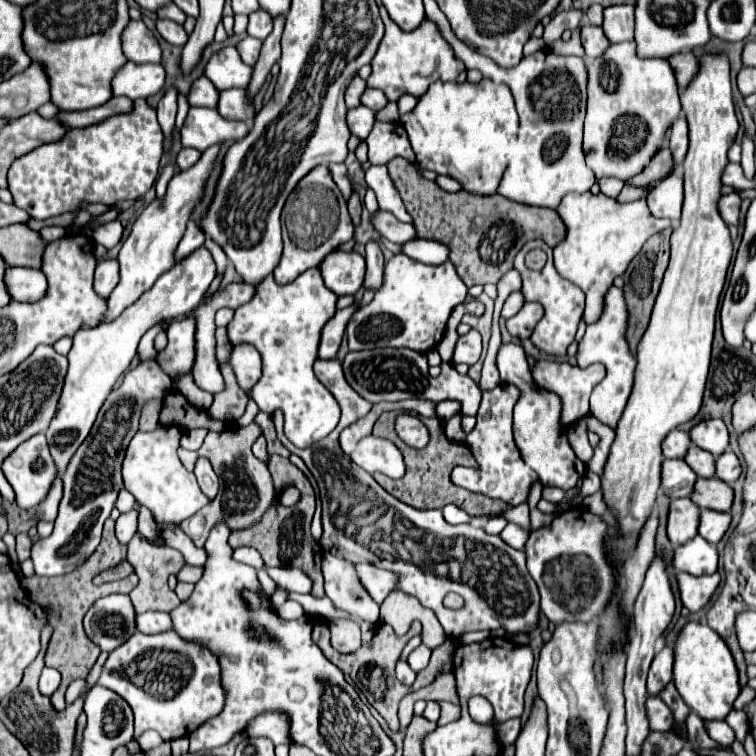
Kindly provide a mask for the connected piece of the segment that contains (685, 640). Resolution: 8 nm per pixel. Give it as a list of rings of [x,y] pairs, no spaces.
[[[687,622],[677,636],[673,654],[673,684],[683,702],[703,720],[723,720],[733,710],[733,702],[741,692],[735,662],[723,638],[707,624]]]

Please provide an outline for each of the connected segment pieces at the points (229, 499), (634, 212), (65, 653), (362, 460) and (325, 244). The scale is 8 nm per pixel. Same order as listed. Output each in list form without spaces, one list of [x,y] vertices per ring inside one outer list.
[[[259,412],[255,422],[247,428],[229,428],[229,430],[223,430],[219,434],[215,432],[209,432],[207,438],[205,438],[205,446],[201,446],[201,450],[189,451],[182,447],[179,447],[177,454],[179,459],[185,468],[189,471],[193,471],[196,460],[195,456],[207,456],[213,464],[213,470],[219,474],[219,480],[221,480],[221,486],[219,486],[219,494],[207,504],[203,506],[197,514],[193,514],[191,518],[187,518],[183,524],[181,524],[181,530],[193,540],[195,546],[203,546],[205,544],[205,538],[209,536],[209,530],[213,528],[213,522],[217,522],[217,518],[225,518],[225,522],[229,522],[229,528],[231,530],[241,530],[241,528],[247,528],[251,526],[253,522],[257,522],[257,518],[261,518],[261,514],[271,506],[275,504],[275,490],[273,490],[273,480],[271,480],[271,474],[267,470],[267,466],[263,466],[263,462],[259,462],[253,452],[251,452],[251,444],[257,440],[257,436],[261,434],[263,430],[263,436],[267,438],[267,450],[269,454],[281,454],[281,456],[289,456],[289,450],[275,436],[275,426],[273,422],[269,420],[269,414],[263,414]]]
[[[591,192],[567,194],[555,208],[555,212],[563,220],[567,232],[565,238],[553,248],[553,262],[563,278],[571,280],[585,292],[585,320],[589,324],[601,316],[601,298],[613,284],[615,276],[621,276],[645,244],[645,240],[671,226],[671,220],[655,218],[653,214],[649,214],[645,200],[619,204],[605,194],[595,196]]]
[[[109,518],[103,526],[103,538],[101,538],[101,544],[97,546],[97,550],[77,568],[73,570],[73,574],[67,574],[67,576],[57,576],[57,578],[41,578],[41,576],[31,576],[31,578],[23,578],[21,580],[21,586],[25,588],[27,596],[37,602],[45,614],[47,614],[47,622],[53,626],[53,636],[49,640],[49,646],[47,646],[47,652],[45,652],[45,666],[51,666],[55,670],[61,672],[61,684],[59,688],[53,692],[51,696],[51,704],[57,708],[57,710],[63,710],[67,704],[65,704],[65,690],[67,686],[77,680],[77,678],[87,678],[87,676],[65,676],[65,666],[69,666],[69,662],[95,662],[97,656],[99,656],[99,650],[93,642],[89,642],[89,638],[85,636],[83,632],[83,626],[81,626],[81,620],[85,616],[85,612],[89,610],[89,606],[101,598],[101,596],[109,596],[109,594],[115,594],[115,592],[125,592],[129,594],[135,586],[137,586],[137,576],[131,574],[129,578],[123,578],[119,582],[109,582],[109,584],[103,584],[103,586],[93,586],[93,576],[103,572],[105,568],[109,566],[115,566],[119,564],[123,558],[125,558],[125,544],[121,544],[117,538],[115,538],[115,530],[113,530],[115,522]]]
[[[365,436],[351,452],[351,460],[369,474],[381,472],[389,478],[401,478],[405,474],[405,462],[399,448],[385,438]]]
[[[315,166],[309,174],[305,174],[305,178],[301,178],[301,182],[289,194],[283,206],[283,226],[283,258],[273,270],[277,284],[293,282],[305,270],[319,266],[319,262],[323,262],[323,258],[339,244],[349,242],[353,238],[353,224],[347,212],[347,200],[335,186],[327,166]]]

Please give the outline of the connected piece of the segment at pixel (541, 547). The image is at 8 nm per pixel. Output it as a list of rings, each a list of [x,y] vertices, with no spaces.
[[[583,506],[561,512],[551,526],[531,532],[525,544],[527,570],[539,586],[541,610],[551,622],[589,622],[609,604],[617,588],[617,576],[605,558],[607,536],[607,524]]]

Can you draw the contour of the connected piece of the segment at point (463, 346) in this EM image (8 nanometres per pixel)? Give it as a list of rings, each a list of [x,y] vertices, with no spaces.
[[[471,330],[469,334],[461,336],[457,340],[455,346],[455,354],[453,354],[453,364],[465,362],[465,364],[475,364],[481,356],[481,334],[477,330]]]

